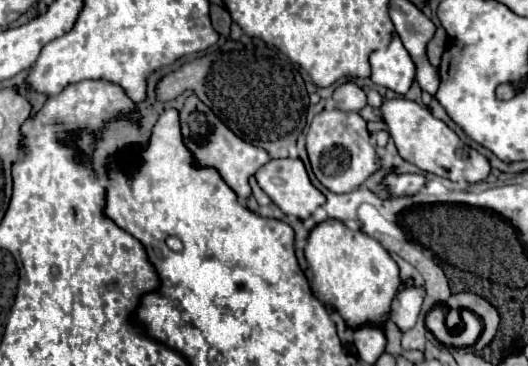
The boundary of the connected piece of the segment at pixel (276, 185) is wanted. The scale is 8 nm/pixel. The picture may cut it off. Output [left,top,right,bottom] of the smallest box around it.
[255,159,325,219]

